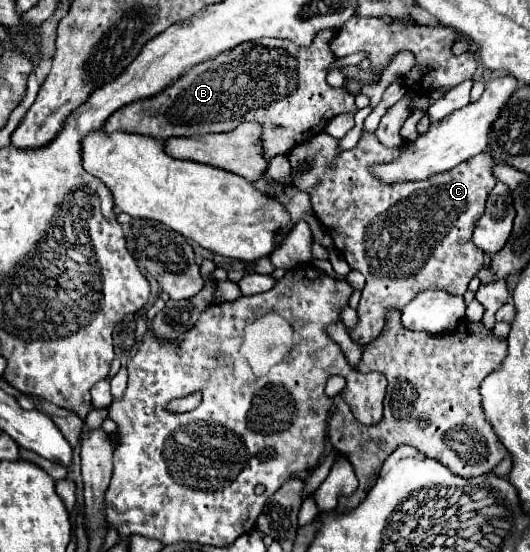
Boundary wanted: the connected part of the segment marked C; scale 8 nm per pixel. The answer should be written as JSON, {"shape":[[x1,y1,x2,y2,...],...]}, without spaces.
{"shape":[[362,131,358,145,348,151,342,151,338,139,328,133,318,133,290,151,292,187,310,195,314,215,330,233,334,247,346,259,350,269,356,269,366,277,366,287,358,305,360,323,354,331,350,331,350,337,358,345,374,341,386,325,388,311,402,311,404,305,408,305,420,291,440,289,450,295,464,295,470,279,484,265,484,251,472,243,472,231,480,215,484,215,488,193,496,185,496,175,492,173,496,163,492,155,480,153,452,171,430,175,426,181,384,183,370,173,370,167,392,163,392,159,398,159,404,149,404,143,394,149,384,147,372,131]]}

